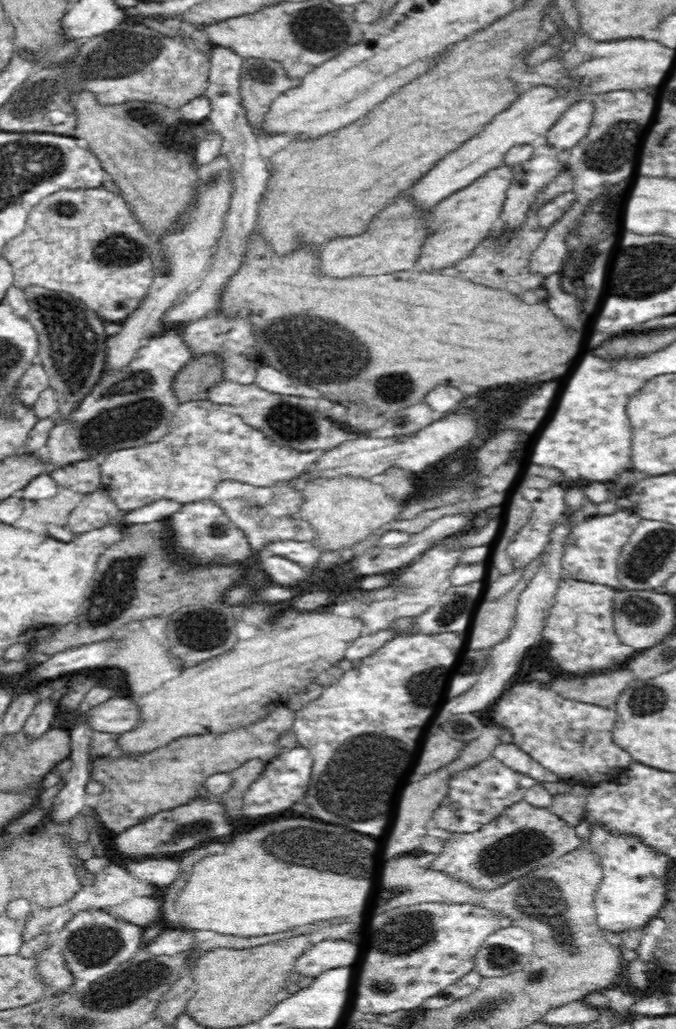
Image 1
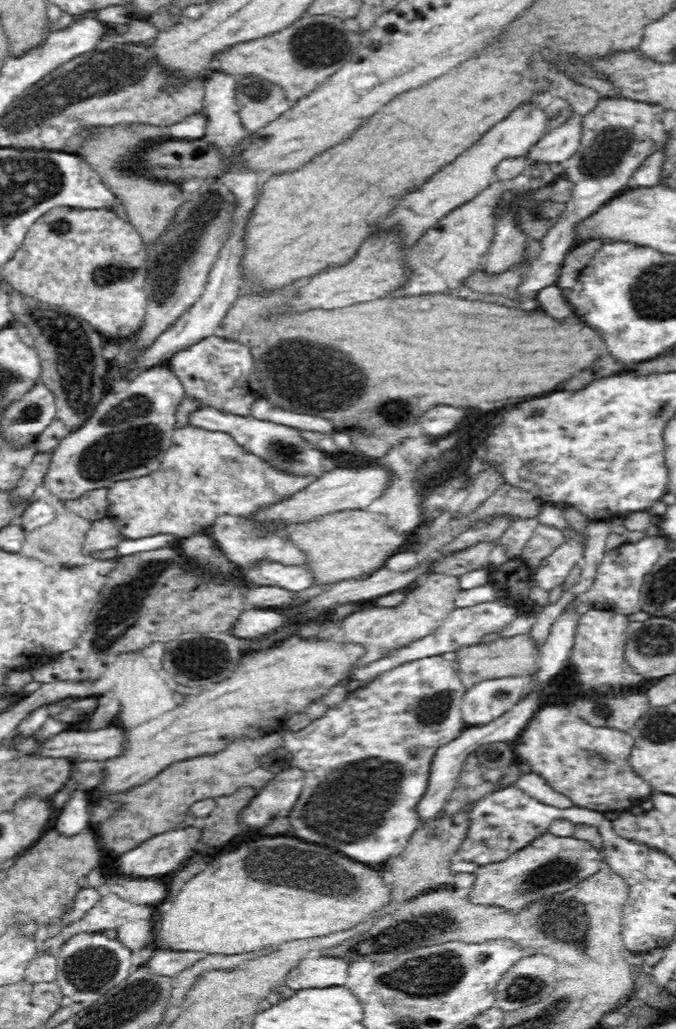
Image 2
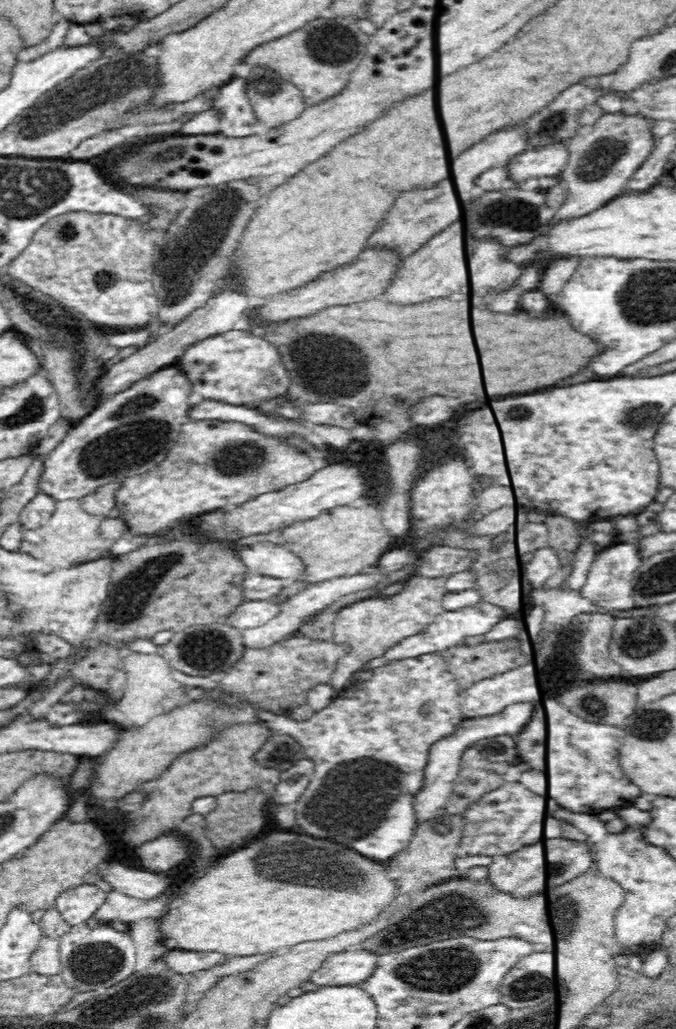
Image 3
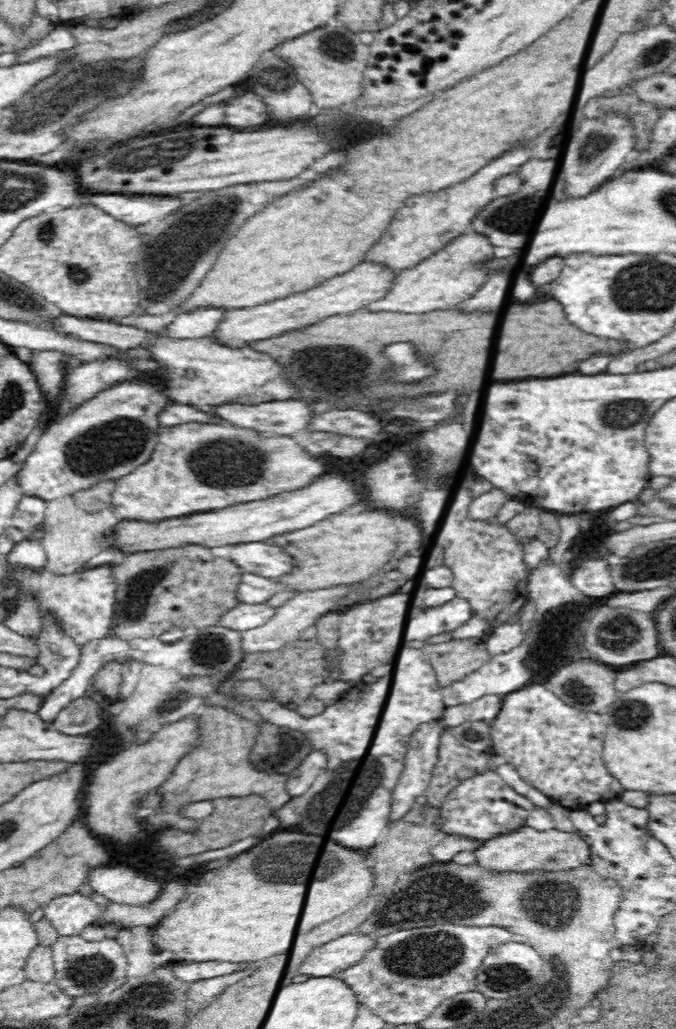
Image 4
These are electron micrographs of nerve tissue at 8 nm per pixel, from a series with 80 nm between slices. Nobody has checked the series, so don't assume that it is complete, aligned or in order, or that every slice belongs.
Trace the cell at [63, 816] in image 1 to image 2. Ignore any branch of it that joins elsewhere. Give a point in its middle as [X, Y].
[74, 818]

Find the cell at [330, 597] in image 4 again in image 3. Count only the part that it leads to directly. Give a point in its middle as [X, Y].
[295, 612]

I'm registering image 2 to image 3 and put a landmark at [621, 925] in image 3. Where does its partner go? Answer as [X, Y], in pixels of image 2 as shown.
[630, 923]

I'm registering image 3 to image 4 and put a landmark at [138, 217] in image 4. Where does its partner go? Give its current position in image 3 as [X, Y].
[148, 218]

